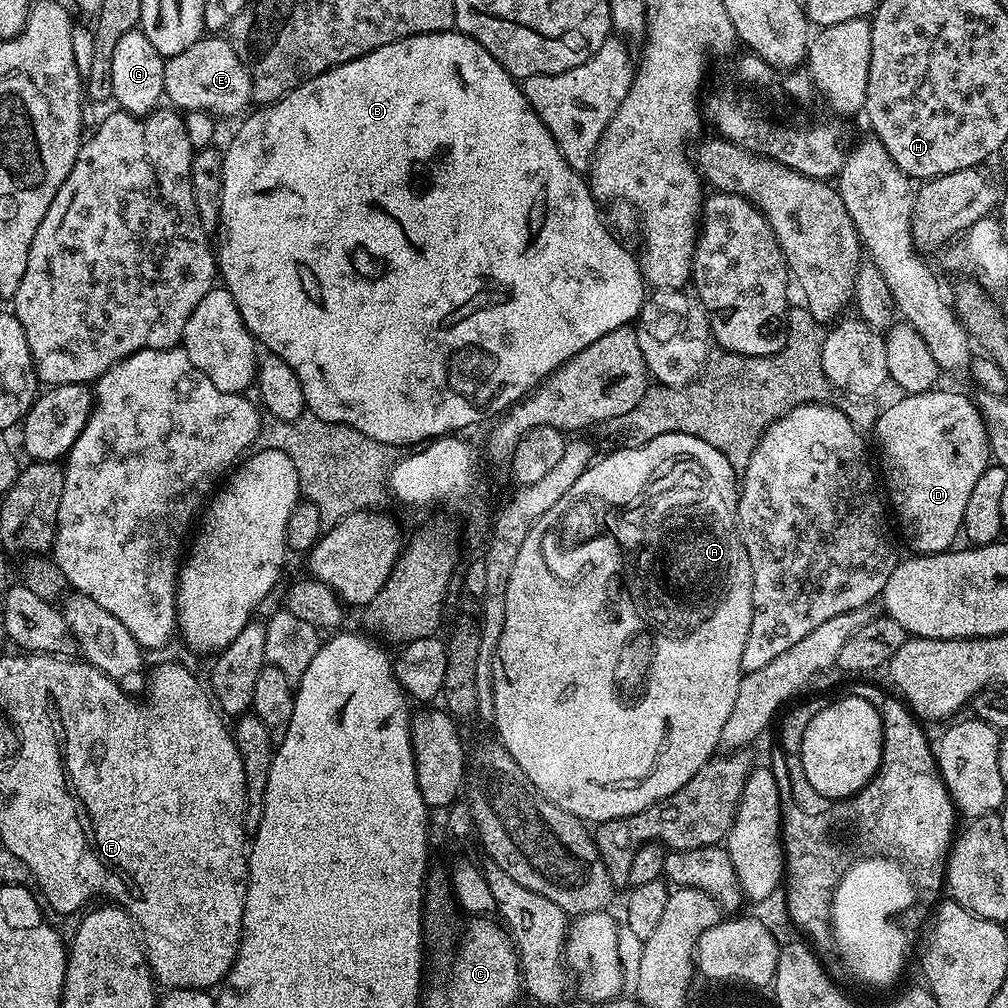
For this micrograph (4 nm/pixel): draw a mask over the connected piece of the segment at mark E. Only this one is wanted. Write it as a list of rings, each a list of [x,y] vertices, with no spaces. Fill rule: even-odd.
[[[208,34],[194,42],[194,46],[186,46],[182,54],[165,59],[164,94],[167,103],[172,103],[169,105],[184,112],[207,112],[213,118],[239,117],[245,111],[243,108],[253,103],[252,74],[242,58],[238,58],[231,39]]]

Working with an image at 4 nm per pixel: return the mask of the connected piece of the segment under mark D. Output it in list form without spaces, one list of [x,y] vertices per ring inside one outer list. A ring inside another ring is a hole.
[[[913,392],[901,395],[876,420],[876,444],[884,455],[882,484],[888,487],[890,508],[900,519],[900,528],[916,554],[947,552],[957,543],[964,527],[966,502],[978,478],[990,466],[988,435],[980,409],[960,392]]]

